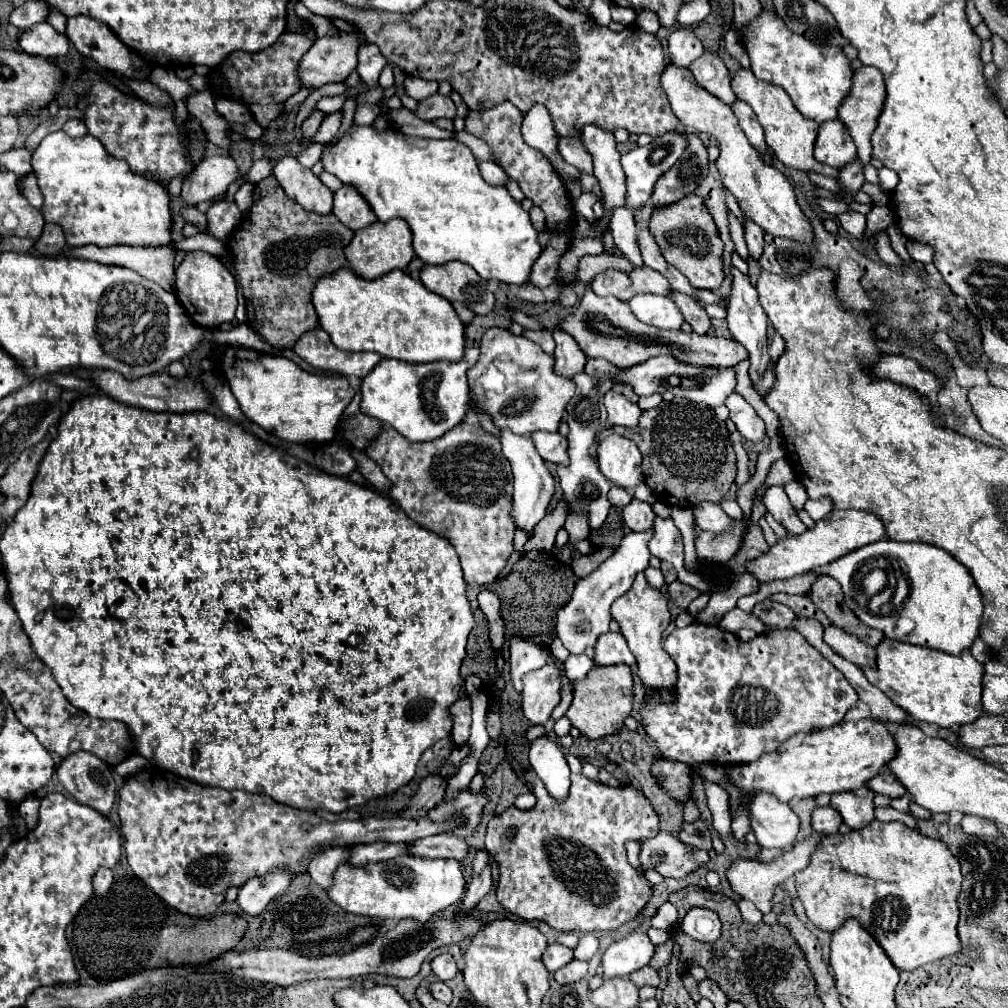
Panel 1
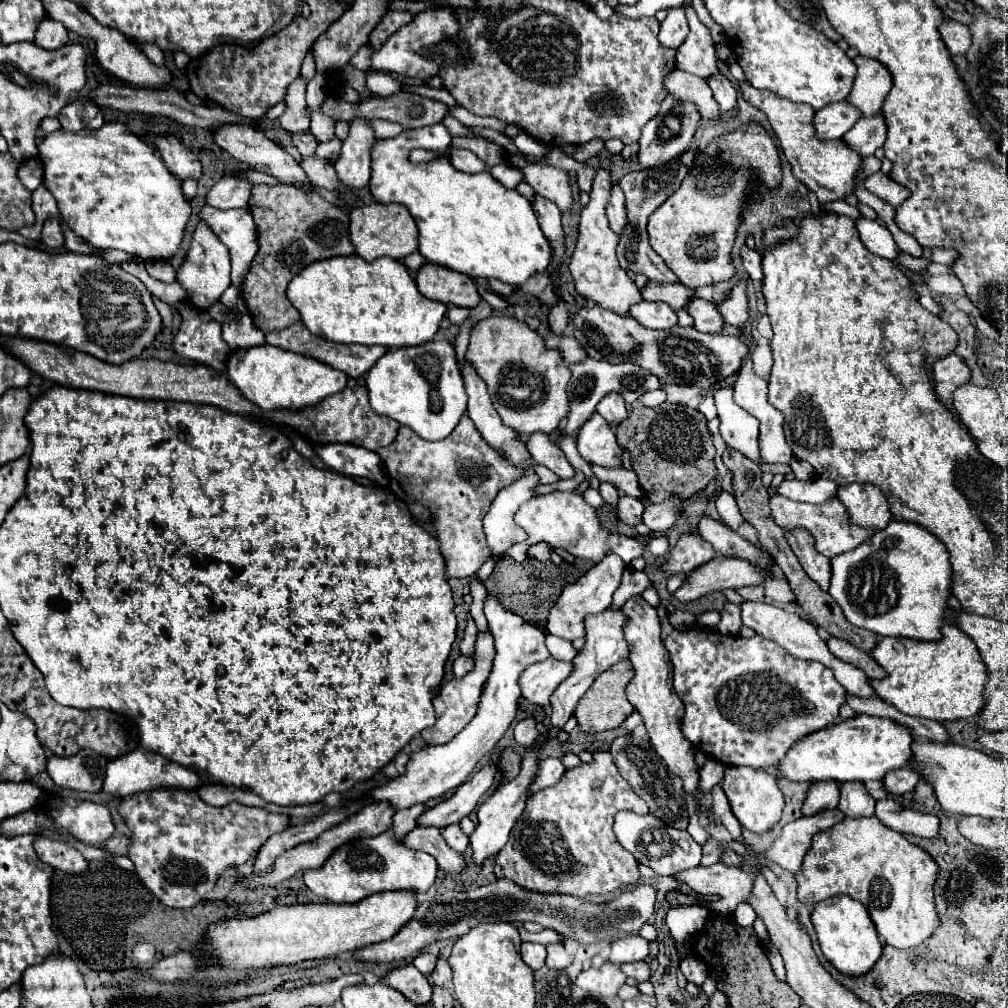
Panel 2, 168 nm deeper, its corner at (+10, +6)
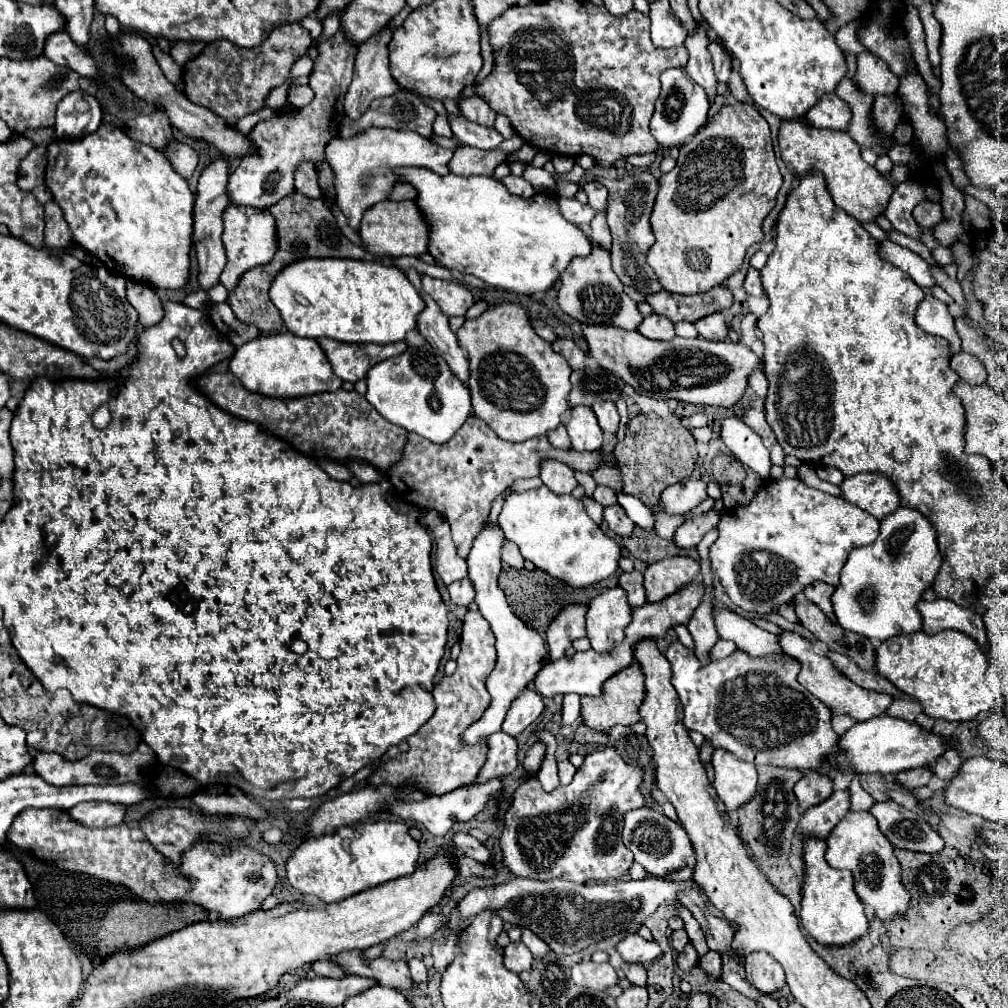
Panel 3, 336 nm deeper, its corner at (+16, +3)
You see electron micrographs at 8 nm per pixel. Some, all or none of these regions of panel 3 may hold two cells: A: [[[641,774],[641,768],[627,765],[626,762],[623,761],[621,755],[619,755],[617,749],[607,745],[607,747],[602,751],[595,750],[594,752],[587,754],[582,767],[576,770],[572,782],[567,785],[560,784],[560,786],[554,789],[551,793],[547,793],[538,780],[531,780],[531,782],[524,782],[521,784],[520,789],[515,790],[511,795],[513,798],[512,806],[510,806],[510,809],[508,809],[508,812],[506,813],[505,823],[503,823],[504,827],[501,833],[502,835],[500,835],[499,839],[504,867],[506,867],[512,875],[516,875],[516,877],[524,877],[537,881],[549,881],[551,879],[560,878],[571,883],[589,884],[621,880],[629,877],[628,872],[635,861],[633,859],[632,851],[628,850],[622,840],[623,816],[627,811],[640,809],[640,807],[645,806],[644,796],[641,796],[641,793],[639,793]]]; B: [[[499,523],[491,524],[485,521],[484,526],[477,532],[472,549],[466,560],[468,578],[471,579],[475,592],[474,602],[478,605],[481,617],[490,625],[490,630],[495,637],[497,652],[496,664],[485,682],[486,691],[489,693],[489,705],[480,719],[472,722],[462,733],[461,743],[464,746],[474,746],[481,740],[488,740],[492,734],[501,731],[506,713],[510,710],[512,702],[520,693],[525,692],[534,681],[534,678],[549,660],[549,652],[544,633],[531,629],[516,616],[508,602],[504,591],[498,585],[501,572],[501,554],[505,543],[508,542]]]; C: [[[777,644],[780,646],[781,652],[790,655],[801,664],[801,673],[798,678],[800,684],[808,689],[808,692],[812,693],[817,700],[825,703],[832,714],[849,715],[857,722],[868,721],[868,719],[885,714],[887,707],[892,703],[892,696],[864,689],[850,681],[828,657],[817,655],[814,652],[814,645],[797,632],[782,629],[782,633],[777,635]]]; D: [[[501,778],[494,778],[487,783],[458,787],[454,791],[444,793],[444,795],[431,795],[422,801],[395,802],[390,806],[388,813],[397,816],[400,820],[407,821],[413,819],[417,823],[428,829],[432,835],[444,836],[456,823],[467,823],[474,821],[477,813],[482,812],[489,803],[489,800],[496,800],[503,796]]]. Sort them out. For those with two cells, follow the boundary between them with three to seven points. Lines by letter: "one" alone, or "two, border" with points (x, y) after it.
A: one
B: one
C: one
D: one

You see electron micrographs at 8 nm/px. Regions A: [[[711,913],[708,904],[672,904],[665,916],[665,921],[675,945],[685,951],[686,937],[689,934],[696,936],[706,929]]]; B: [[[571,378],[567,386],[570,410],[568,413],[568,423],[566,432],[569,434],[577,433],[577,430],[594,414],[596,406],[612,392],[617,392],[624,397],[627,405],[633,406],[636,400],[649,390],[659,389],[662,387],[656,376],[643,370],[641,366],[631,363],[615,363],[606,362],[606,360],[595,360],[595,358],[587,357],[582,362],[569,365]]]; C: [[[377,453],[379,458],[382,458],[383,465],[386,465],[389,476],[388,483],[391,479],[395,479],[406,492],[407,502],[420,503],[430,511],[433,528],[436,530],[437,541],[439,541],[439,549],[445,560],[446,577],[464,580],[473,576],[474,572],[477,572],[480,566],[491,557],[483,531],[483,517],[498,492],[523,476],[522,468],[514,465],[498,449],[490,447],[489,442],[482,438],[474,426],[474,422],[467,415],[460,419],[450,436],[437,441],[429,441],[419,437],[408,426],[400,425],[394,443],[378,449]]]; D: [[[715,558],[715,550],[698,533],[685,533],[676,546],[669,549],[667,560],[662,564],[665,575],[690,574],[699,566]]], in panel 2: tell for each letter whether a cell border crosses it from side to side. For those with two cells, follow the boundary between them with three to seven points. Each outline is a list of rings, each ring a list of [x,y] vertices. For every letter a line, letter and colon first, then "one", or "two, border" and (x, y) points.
A: one
B: one
C: one
D: one

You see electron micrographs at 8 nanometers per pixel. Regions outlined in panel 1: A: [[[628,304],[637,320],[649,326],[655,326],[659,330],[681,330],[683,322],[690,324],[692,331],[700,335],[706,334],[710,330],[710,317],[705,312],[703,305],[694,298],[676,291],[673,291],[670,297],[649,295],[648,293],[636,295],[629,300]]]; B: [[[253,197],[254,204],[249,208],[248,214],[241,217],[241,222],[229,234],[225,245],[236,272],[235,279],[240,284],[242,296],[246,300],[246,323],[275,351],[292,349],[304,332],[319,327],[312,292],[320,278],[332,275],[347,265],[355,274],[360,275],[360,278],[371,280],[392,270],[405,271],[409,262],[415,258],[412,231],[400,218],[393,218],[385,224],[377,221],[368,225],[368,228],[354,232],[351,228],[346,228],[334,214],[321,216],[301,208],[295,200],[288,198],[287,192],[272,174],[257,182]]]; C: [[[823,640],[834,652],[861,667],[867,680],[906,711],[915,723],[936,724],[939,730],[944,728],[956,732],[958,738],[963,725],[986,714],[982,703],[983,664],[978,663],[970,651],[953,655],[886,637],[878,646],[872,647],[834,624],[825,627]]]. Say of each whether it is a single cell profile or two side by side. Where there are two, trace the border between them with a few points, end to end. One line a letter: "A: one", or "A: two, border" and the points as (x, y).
A: two, border (670, 297), (678, 309), (685, 321)
B: two, border (355, 232), (342, 250), (347, 264)
C: two, border (875, 647), (875, 664), (861, 667)

